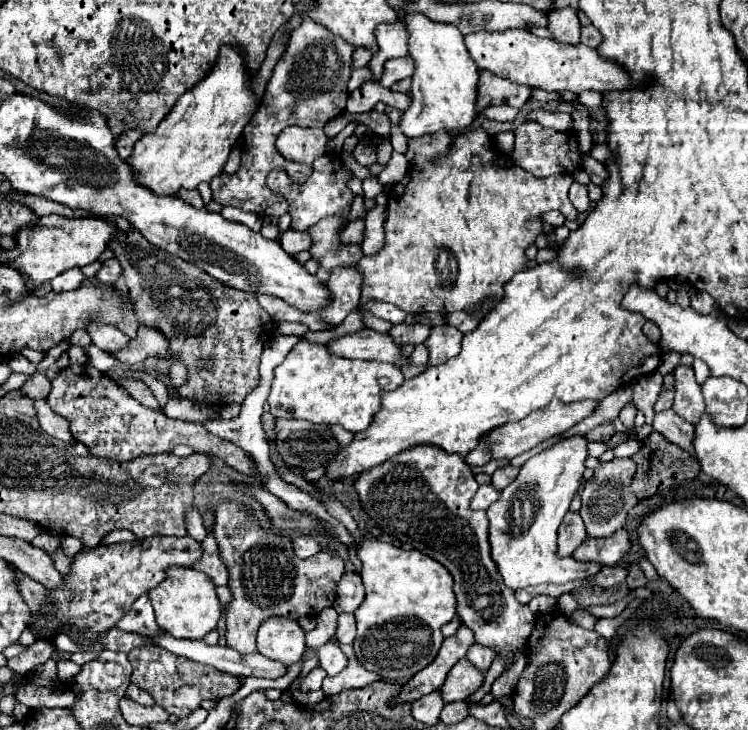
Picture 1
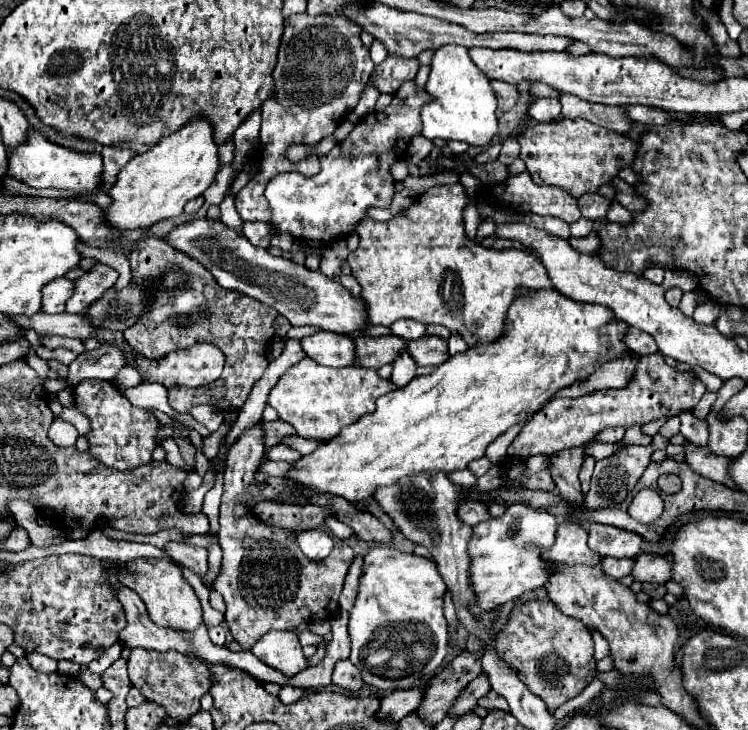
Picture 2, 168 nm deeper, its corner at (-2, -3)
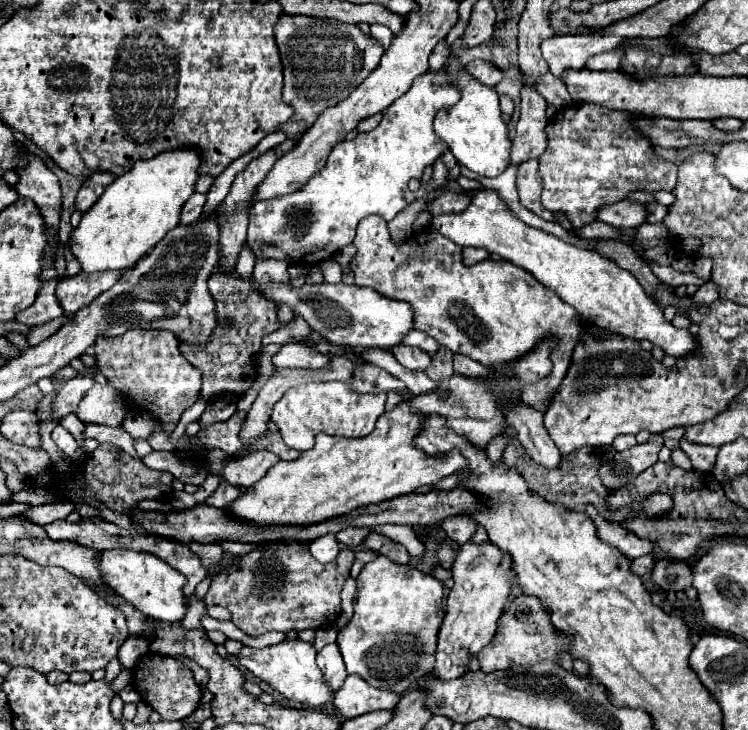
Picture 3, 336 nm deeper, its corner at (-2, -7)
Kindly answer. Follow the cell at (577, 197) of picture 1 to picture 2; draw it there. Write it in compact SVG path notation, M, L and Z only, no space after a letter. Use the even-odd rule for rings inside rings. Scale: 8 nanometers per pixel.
M582 194L578 198L578 208L580 208L582 216L588 218L588 220L604 218L608 206L610 206L610 200L600 196L600 194Z

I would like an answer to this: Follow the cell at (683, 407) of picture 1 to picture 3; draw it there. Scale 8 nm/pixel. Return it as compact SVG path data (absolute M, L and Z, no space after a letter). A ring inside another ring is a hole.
M684 438L680 440L680 446L682 446L682 450L686 452L686 456L690 458L694 470L698 470L698 472L712 472L714 464L716 464L718 448L688 444L688 440L684 440Z

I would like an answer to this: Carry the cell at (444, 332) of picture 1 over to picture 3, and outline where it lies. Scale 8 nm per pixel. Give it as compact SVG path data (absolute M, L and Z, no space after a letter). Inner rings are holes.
M398 344L396 348L392 348L392 354L408 370L426 370L430 366L430 362L432 362L430 356L424 350L404 346L404 344Z

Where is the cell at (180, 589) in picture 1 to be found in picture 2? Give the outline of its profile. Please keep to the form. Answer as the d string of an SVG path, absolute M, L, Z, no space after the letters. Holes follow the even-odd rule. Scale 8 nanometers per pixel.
M136 558L136 560L130 560L126 568L128 568L128 574L120 576L120 580L142 598L142 602L148 608L150 620L156 626L194 632L204 622L200 600L194 588L184 580L180 568L174 562L158 560L158 558Z

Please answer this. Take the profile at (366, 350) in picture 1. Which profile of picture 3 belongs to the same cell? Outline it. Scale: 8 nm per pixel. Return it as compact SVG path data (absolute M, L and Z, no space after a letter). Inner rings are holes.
M290 342L284 344L278 354L272 356L274 368L310 368L320 370L326 368L332 362L330 356L318 354L314 346L302 344L302 342Z

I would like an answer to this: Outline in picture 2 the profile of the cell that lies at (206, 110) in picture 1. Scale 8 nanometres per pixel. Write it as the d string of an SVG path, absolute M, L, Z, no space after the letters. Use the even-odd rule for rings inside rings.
M196 116L180 130L162 138L144 154L136 154L118 174L116 184L110 188L112 206L106 210L108 224L130 230L138 226L152 226L160 220L182 214L188 200L198 198L214 182L220 170L218 144L214 140L214 128L208 118Z

